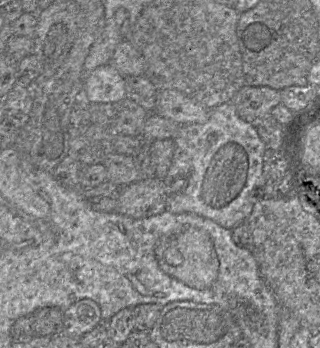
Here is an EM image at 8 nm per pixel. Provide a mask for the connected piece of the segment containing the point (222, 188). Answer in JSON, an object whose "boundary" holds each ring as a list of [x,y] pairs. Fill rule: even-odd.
{"boundary":[[[229,102],[209,109],[209,117],[204,123],[180,125],[173,140],[175,150],[172,163],[163,179],[166,185],[166,210],[175,214],[193,213],[230,230],[246,222],[266,183],[263,172],[266,145],[255,126],[243,120]]]}

